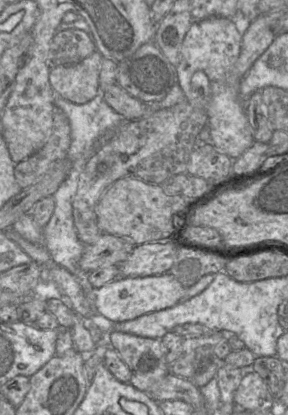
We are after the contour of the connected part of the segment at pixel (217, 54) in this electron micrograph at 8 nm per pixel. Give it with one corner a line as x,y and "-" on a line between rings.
213,16
201,21
193,21
181,45
180,61
176,67
177,83
186,100
194,107
202,109
207,115
207,126
214,147
232,160
241,156
255,142
245,112
245,101
239,91
241,79
234,79
232,71
232,66
240,55
242,36
228,18

